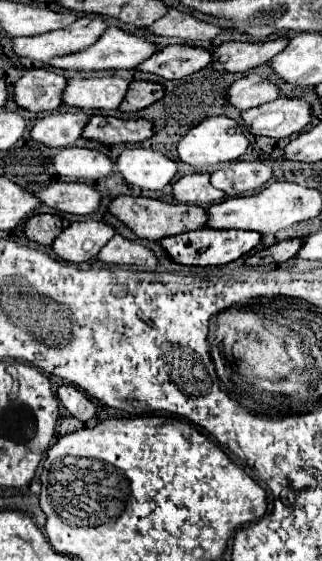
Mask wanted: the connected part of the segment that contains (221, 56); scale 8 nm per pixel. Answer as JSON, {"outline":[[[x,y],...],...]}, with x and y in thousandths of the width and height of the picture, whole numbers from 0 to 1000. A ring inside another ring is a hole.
{"outline":[[[854,70],[829,77],[693,77],[674,87],[661,87],[655,119],[661,127],[686,130],[761,130],[848,105],[854,94],[873,94],[873,87],[885,87],[885,80],[891,70]]]}

